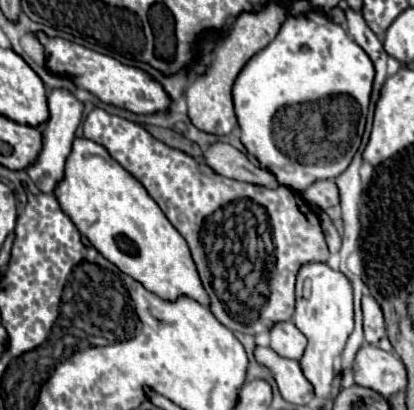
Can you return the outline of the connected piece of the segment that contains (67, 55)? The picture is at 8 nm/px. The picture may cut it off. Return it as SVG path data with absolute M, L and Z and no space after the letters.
M42 31L34 33L34 37L44 47L46 67L50 73L72 77L76 87L90 91L94 97L98 97L106 105L114 105L114 107L120 107L120 109L126 109L126 111L132 111L138 115L148 115L154 111L166 111L172 103L170 97L160 87L160 83L156 83L148 73L144 73L138 67L122 65L114 57L102 55L98 51L86 49L82 45L76 45L76 43L60 39L60 37L48 37Z

